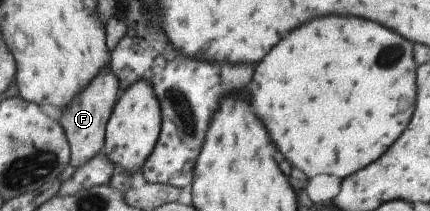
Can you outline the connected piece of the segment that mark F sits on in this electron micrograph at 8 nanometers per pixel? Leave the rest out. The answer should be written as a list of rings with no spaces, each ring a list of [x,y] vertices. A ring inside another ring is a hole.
[[[109,64],[63,108],[58,123],[62,126],[70,148],[68,164],[79,167],[102,152],[104,128],[119,94],[119,82],[115,74],[109,72]]]

